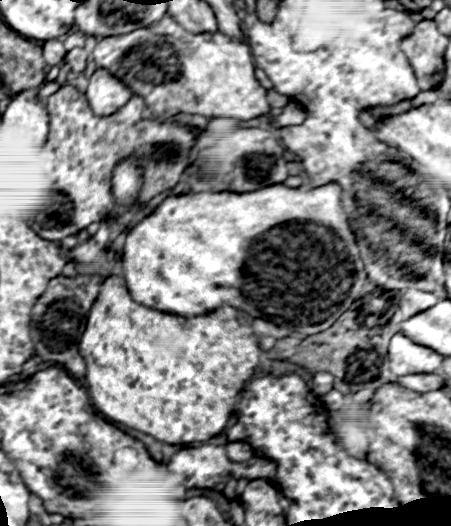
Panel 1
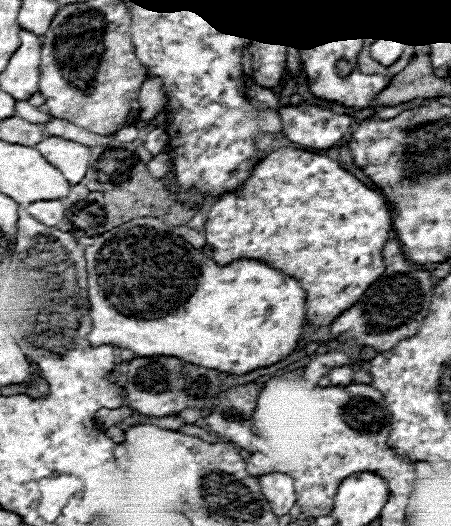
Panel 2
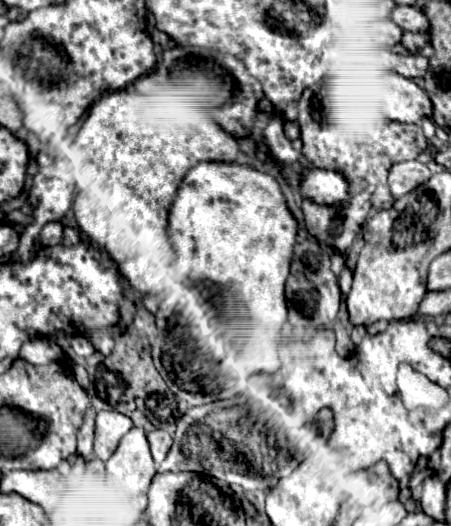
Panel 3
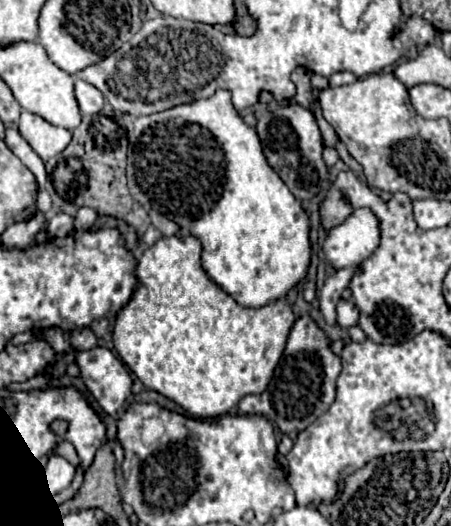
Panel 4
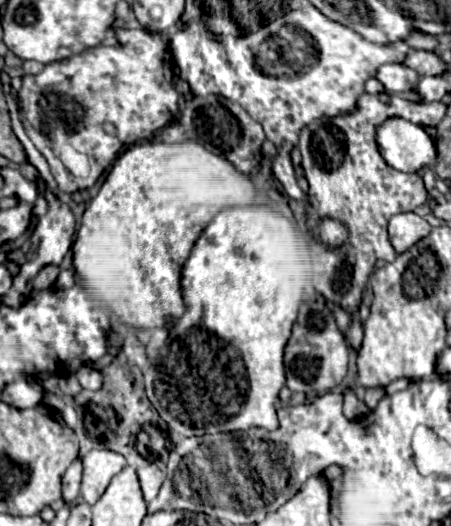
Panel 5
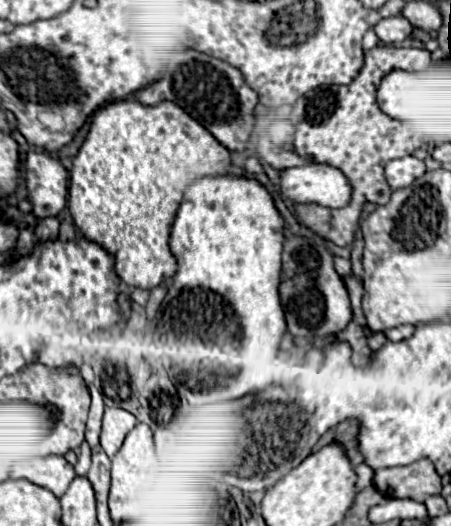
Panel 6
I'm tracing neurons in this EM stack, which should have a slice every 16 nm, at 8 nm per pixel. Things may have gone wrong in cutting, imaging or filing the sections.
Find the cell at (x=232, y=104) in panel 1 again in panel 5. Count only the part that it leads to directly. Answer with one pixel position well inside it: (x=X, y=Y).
(x=405, y=334)

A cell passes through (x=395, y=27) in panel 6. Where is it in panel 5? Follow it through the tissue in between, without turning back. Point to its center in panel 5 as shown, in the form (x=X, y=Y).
(x=396, y=77)

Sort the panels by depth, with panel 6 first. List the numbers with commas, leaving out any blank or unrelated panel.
6, 4, 2, 3, 1, 5

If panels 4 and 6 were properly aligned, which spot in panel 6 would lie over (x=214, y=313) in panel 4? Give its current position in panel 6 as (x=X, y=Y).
(x=160, y=194)

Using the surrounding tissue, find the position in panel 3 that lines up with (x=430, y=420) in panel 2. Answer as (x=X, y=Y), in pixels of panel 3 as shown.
(x=325, y=39)

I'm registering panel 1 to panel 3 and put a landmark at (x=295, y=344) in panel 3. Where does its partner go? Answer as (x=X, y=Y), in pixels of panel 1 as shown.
(x=309, y=168)

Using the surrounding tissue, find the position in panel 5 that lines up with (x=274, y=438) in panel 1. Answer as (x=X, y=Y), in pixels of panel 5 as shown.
(x=42, y=313)

